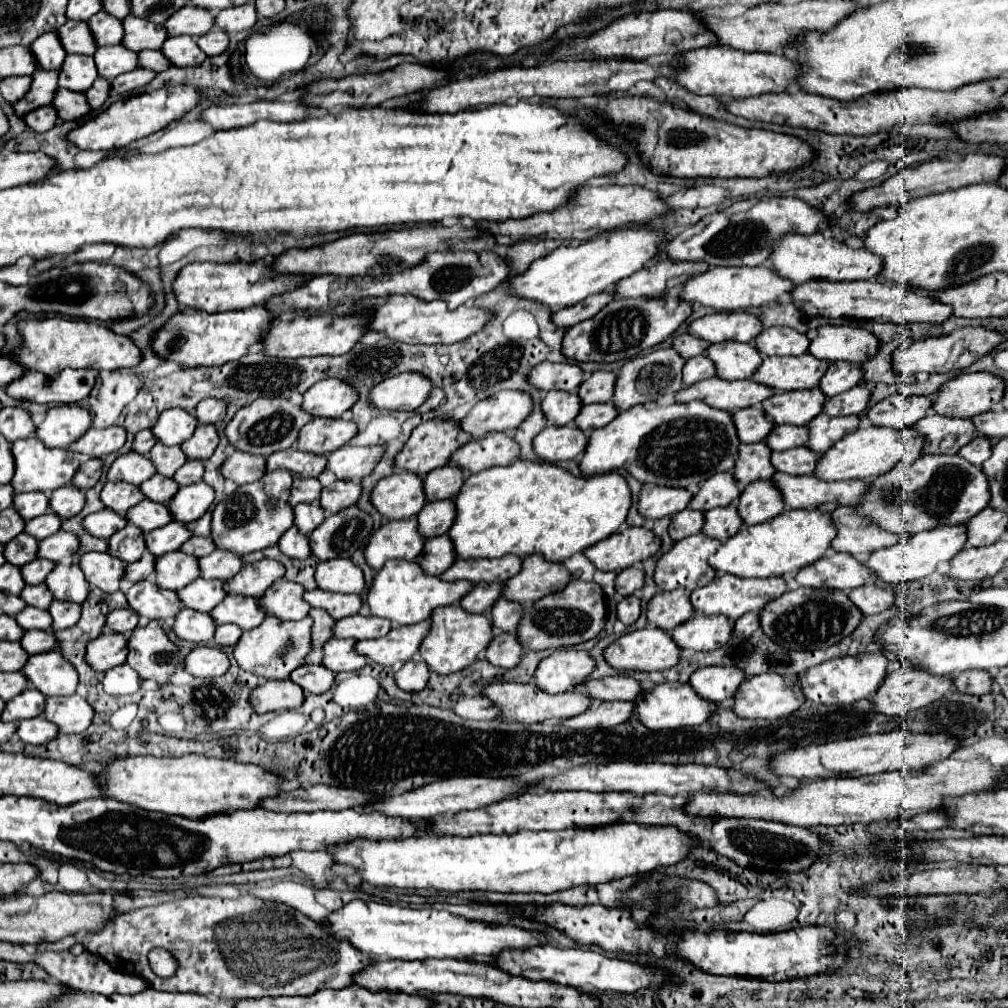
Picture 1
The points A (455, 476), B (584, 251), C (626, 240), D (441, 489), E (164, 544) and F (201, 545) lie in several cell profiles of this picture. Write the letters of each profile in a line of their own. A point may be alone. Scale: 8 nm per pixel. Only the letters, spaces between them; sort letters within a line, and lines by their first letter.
A D
B C
E
F

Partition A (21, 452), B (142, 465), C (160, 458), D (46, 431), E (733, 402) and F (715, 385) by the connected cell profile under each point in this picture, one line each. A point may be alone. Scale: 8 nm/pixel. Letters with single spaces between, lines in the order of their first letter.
A
B
C
D
E F

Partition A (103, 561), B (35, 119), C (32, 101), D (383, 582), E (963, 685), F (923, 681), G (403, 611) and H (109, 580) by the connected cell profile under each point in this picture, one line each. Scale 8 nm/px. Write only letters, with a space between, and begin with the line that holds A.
A H
B
C
D G
E
F

